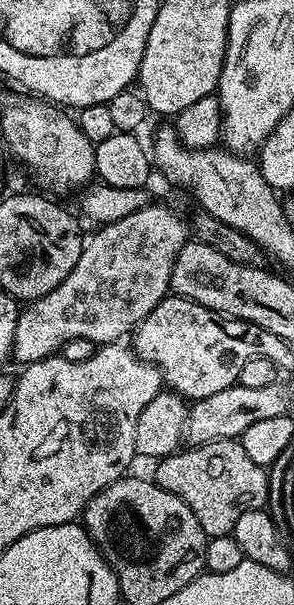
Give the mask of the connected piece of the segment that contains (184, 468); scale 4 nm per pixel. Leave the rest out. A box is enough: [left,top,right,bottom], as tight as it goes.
[153,438,271,538]

